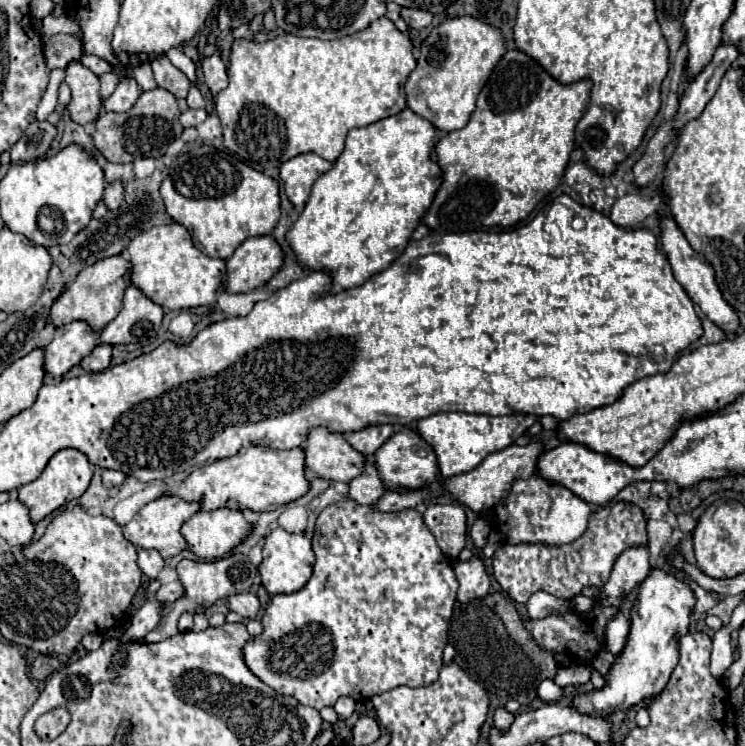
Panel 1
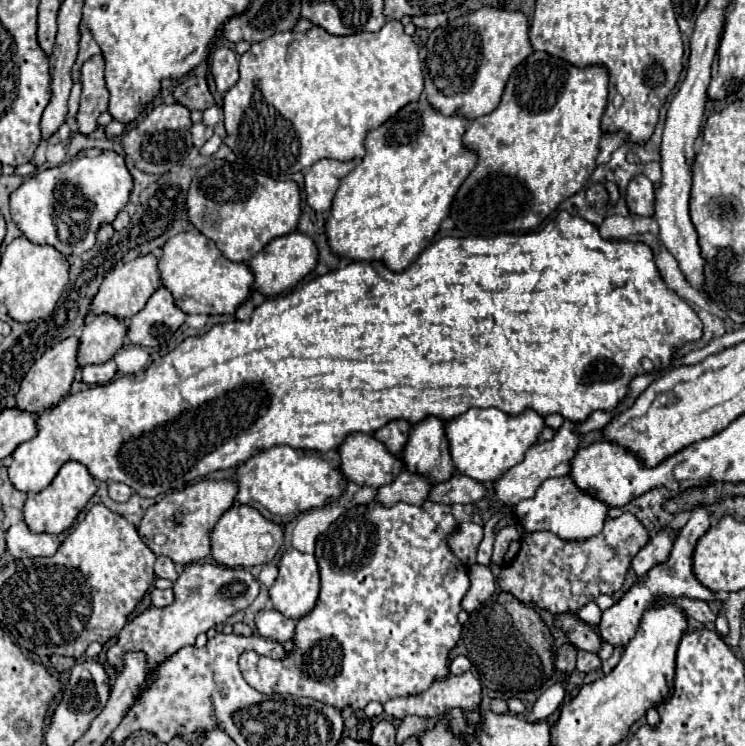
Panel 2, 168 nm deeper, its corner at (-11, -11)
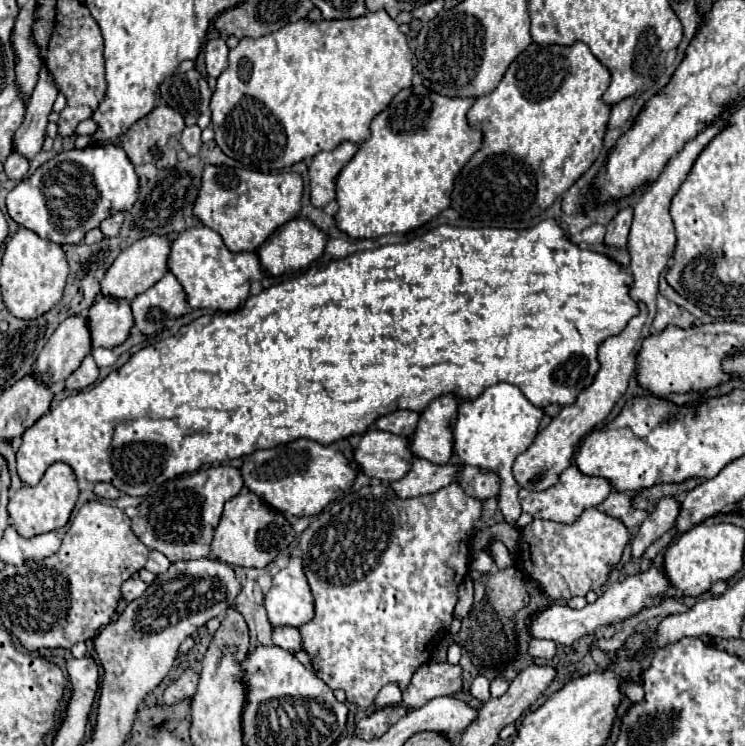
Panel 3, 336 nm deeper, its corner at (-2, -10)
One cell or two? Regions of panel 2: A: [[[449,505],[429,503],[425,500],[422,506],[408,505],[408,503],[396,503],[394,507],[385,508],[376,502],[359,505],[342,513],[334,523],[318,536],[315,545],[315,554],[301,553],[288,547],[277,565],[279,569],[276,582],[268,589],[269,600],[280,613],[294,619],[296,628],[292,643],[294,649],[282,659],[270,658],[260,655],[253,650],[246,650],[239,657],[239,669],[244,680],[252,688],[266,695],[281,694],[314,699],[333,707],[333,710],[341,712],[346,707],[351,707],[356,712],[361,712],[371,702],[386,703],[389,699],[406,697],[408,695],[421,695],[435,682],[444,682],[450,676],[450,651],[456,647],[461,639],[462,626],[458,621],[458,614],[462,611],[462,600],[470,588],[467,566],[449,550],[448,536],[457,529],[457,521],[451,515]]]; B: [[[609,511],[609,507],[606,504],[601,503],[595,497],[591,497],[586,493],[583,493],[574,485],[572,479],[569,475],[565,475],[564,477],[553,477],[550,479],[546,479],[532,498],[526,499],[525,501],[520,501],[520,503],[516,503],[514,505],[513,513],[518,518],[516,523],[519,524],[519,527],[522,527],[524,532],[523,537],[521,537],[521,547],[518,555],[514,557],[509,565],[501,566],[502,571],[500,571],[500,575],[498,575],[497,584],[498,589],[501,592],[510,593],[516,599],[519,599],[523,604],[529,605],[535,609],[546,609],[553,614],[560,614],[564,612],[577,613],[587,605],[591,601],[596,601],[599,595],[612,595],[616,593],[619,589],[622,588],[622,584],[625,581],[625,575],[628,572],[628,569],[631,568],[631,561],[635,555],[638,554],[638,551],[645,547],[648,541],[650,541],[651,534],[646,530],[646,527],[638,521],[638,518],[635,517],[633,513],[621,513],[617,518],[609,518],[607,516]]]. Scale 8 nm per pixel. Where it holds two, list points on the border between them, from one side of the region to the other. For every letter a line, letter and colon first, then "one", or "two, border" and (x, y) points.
A: two, border (315, 554), (320, 581), (318, 595), (311, 609), (296, 621)
B: two, border (607, 516), (599, 533), (584, 540), (565, 541), (549, 530), (524, 533)

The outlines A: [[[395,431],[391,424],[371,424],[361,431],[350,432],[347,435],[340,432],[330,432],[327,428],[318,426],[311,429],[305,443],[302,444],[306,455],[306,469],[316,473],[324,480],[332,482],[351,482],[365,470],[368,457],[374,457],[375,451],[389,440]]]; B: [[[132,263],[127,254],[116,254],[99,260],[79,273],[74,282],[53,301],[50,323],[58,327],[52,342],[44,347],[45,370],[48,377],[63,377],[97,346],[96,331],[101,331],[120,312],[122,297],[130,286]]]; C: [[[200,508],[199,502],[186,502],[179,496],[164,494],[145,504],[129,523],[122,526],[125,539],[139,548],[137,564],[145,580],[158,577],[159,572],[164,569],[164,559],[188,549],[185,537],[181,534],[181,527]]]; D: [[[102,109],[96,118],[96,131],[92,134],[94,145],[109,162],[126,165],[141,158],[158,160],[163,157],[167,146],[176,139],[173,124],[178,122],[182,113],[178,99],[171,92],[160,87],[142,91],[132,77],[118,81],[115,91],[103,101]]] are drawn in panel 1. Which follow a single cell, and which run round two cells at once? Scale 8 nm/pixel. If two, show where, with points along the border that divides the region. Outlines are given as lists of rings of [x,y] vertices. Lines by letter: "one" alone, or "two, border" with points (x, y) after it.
A: two, border (346, 435), (346, 439), (366, 458)
B: two, border (58, 327), (75, 319), (83, 319), (95, 331)
C: two, border (139, 548), (154, 548), (164, 558)
D: two, border (142, 91), (127, 111), (103, 110)

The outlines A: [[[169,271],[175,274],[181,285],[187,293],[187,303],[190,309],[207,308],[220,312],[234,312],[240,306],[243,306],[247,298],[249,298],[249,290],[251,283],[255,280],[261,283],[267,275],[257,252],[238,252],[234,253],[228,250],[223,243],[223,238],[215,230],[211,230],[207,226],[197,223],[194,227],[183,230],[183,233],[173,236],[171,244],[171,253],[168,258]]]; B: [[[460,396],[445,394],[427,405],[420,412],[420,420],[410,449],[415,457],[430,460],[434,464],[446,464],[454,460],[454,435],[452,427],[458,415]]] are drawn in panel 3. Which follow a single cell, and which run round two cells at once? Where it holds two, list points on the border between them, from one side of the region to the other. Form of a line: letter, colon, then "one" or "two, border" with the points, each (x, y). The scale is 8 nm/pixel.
A: one
B: one

